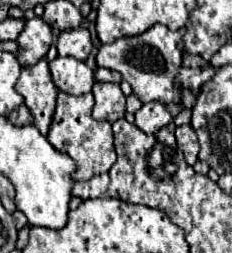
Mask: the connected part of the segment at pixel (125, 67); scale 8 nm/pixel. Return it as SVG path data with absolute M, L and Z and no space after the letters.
M162 24L152 26L150 30L146 30L144 34L138 36L126 36L126 38L118 38L112 44L102 44L96 56L96 64L100 68L108 68L108 70L116 70L122 74L122 78L132 86L134 94L140 98L140 102L162 102L162 104L182 104L182 108L192 108L196 104L196 94L182 86L180 82L176 82L176 76L182 70L182 60L186 56L184 50L184 28L182 30L168 30Z

